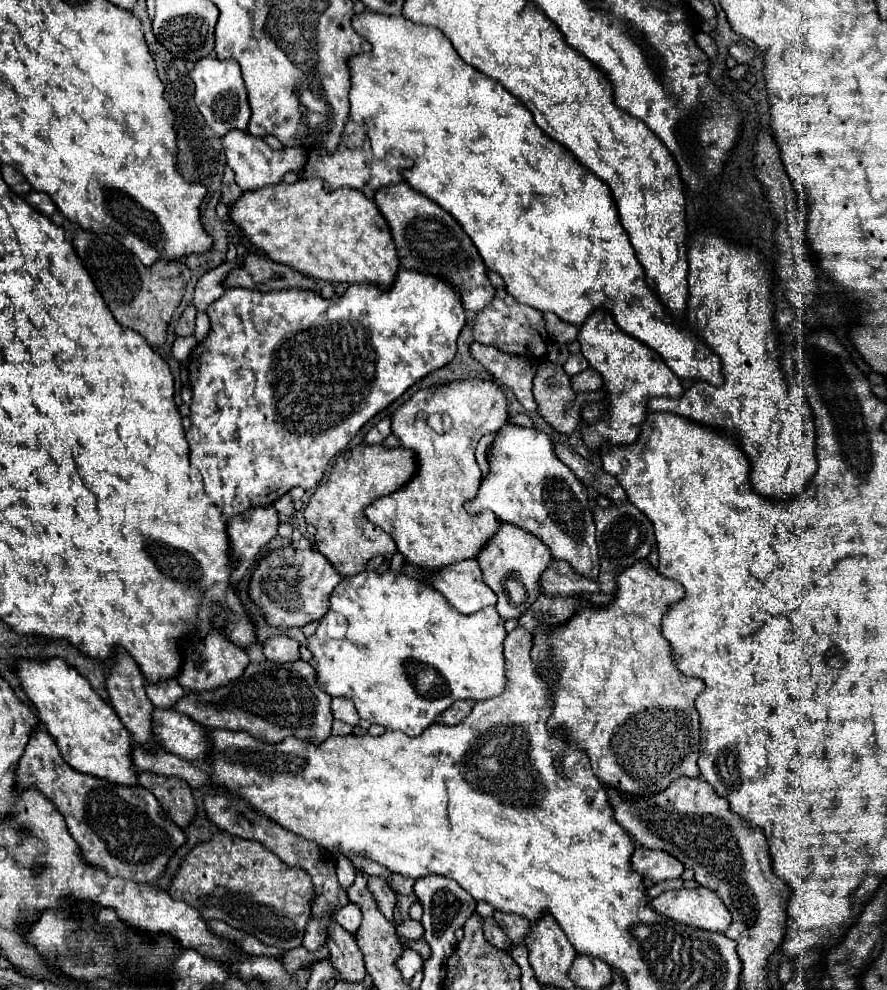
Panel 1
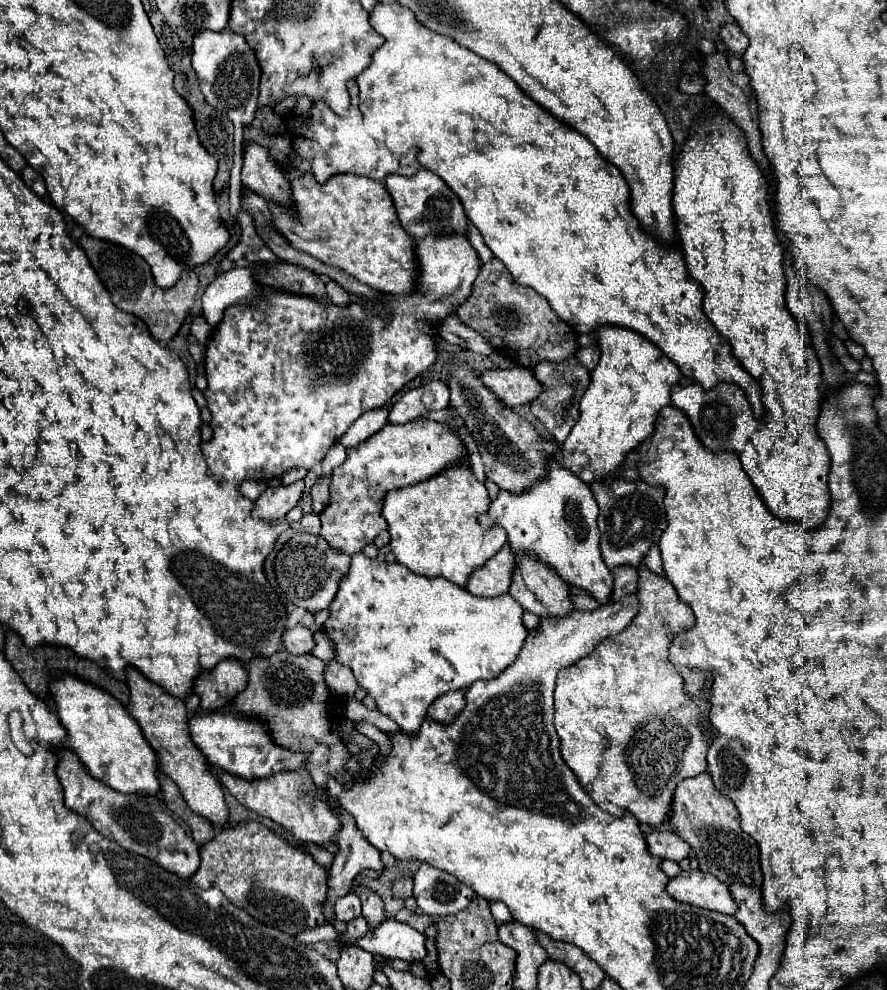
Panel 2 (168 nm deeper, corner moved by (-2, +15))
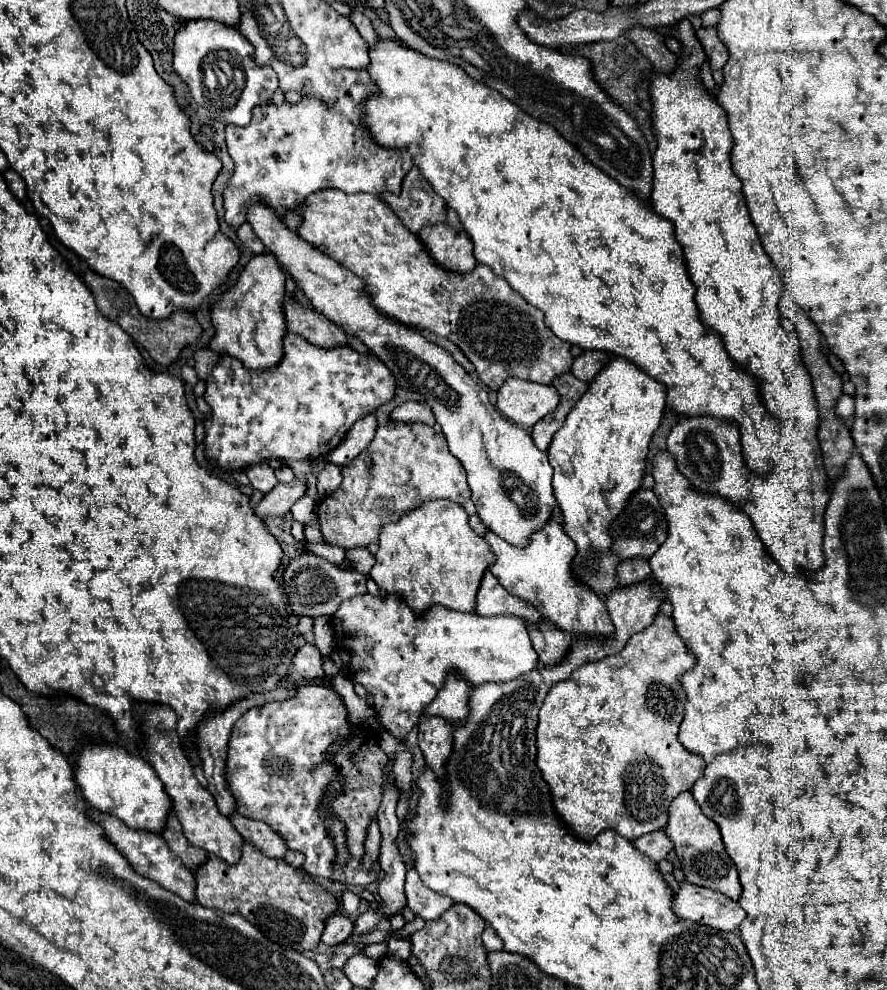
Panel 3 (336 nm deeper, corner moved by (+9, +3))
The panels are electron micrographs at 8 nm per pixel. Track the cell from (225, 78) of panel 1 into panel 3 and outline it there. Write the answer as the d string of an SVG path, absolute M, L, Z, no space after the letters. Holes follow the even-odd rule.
M191 21L191 25L179 29L173 47L173 69L187 83L197 105L209 109L211 115L225 125L247 125L253 107L265 105L277 89L275 73L255 65L253 45L239 35L235 27L223 27L217 21ZM219 61L225 61L225 87L221 87L217 77Z

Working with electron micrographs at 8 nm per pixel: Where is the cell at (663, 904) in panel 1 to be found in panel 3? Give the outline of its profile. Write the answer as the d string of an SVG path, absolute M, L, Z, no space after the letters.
M683 881L673 897L673 913L721 931L735 931L745 919L745 911L719 891L697 887Z

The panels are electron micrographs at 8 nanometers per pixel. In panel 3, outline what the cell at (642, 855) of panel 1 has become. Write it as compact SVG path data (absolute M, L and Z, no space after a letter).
M655 831L655 833L647 833L645 837L639 837L633 841L633 845L647 855L651 861L655 861L657 865L667 857L667 853L673 849L671 841L665 837L665 831Z

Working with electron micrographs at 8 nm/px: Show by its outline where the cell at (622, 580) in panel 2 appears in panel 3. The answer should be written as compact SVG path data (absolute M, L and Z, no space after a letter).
M629 559L629 561L621 561L619 563L617 575L619 575L617 577L619 587L635 585L635 583L641 583L641 581L649 579L651 567L649 567L649 561L647 559Z

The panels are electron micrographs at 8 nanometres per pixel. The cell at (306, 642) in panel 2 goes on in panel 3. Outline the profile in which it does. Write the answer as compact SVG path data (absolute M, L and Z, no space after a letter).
M303 645L295 657L293 657L293 667L297 669L297 673L303 679L315 679L315 677L323 677L323 669L321 669L321 653L315 645Z

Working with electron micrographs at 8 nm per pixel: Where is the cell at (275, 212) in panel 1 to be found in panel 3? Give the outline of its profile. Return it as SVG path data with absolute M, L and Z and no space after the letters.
M323 189L311 193L303 207L297 209L297 213L303 219L299 225L299 235L323 253L329 253L335 261L339 261L345 269L353 271L357 277L365 279L365 293L369 293L371 303L381 313L453 341L465 353L465 357L471 359L481 381L487 387L497 391L509 377L549 385L557 375L567 373L571 369L571 345L561 341L543 323L543 313L537 307L529 305L519 293L511 289L505 279L497 277L493 269L483 263L479 263L471 273L465 275L457 275L435 265L423 249L419 237L413 235L399 221L399 217L395 217L395 213L381 197L367 193L349 195L337 189Z

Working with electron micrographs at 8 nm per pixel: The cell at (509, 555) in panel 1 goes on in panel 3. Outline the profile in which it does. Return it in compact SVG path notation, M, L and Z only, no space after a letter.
M541 617L539 621L527 621L527 625L529 637L535 651L539 653L539 659L545 665L559 663L571 645L571 635L567 635L563 629L559 629L545 617Z

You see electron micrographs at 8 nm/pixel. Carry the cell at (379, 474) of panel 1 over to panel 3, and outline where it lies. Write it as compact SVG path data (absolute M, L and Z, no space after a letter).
M391 421L379 427L373 443L365 449L365 453L355 457L349 465L343 465L341 473L343 473L343 483L339 485L337 491L323 497L317 517L321 523L323 543L341 547L345 551L355 549L355 547L367 547L369 543L377 543L381 525L397 521L401 513L419 507L423 501L451 499L463 505L471 497L465 469L449 453L445 437L441 433L435 433L433 427L425 423L393 423Z

